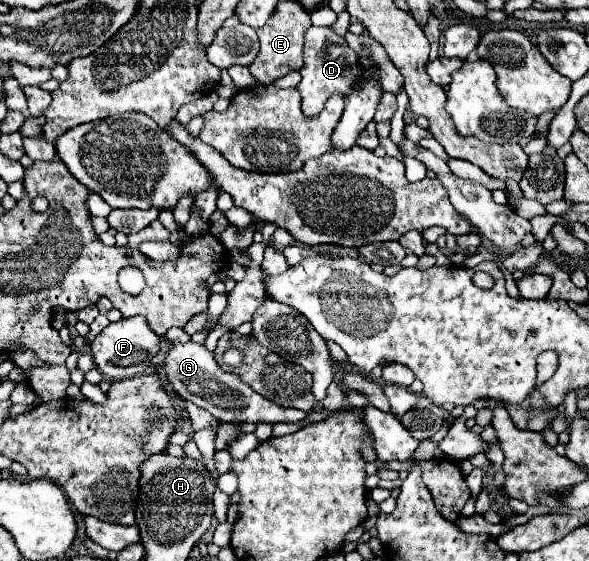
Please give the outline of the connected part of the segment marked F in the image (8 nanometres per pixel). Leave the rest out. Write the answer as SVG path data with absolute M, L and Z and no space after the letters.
M122 317L116 323L110 323L94 341L92 341L92 357L96 361L96 367L102 371L102 375L108 381L116 379L128 379L144 373L152 367L152 357L160 349L160 337L150 329L146 317Z

